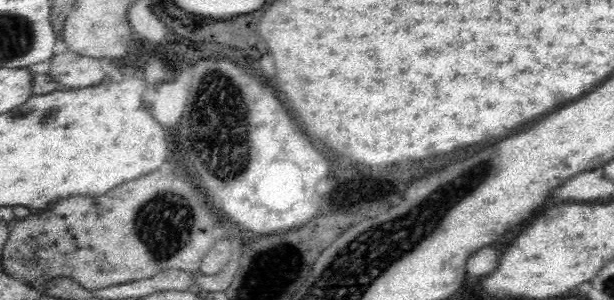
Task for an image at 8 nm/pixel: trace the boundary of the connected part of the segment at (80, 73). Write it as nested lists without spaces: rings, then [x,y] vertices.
[[[75,51],[53,55],[47,74],[59,85],[73,89],[92,87],[107,79],[99,66],[99,59],[83,56]]]

